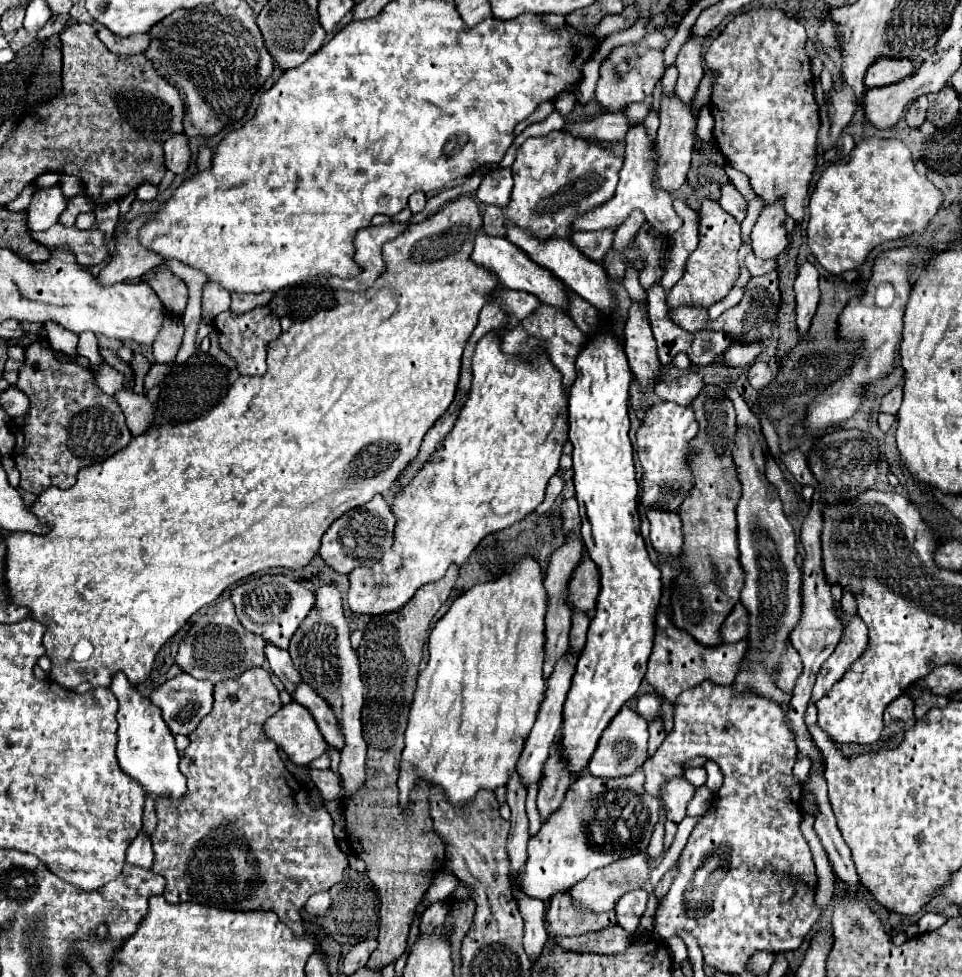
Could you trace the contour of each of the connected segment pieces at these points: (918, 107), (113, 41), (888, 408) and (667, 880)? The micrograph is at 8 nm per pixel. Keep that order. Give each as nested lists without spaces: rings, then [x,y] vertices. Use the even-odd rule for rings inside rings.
[[[921,96],[921,98],[917,98],[917,100],[909,106],[909,110],[907,110],[907,114],[905,114],[907,126],[909,126],[909,128],[919,128],[919,126],[925,122],[925,112],[927,112],[927,98]]]
[[[99,30],[101,42],[115,54],[143,54],[151,42],[149,34],[131,34],[131,36],[117,36],[111,30]]]
[[[901,386],[893,388],[889,394],[883,396],[879,410],[881,410],[881,412],[887,412],[887,414],[897,414],[897,410],[899,410],[899,396],[901,396],[901,394],[903,394]]]
[[[673,864],[673,868],[669,870],[669,872],[665,872],[665,876],[653,886],[653,896],[655,896],[655,900],[657,900],[657,906],[663,902],[663,898],[665,898],[665,894],[667,894],[667,890],[669,890],[669,886],[671,886],[671,882],[673,882],[673,876],[675,876],[675,872],[677,872],[677,864]]]

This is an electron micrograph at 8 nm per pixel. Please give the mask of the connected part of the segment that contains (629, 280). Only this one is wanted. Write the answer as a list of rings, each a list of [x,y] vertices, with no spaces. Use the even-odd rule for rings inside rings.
[[[629,266],[629,268],[627,269],[623,284],[629,294],[629,297],[632,300],[638,302],[647,302],[647,293],[640,285],[639,274],[632,266]]]

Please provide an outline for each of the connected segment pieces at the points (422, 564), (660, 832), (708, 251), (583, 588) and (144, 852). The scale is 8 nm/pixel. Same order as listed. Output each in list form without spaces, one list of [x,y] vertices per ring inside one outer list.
[[[487,334],[477,342],[469,400],[461,408],[453,432],[445,436],[445,442],[441,442],[415,478],[389,500],[395,516],[393,546],[377,564],[359,566],[349,574],[347,604],[355,614],[381,616],[401,610],[421,586],[441,580],[451,564],[465,564],[485,536],[523,520],[543,502],[547,482],[559,470],[567,434],[567,398],[561,374],[545,356],[533,362],[516,359],[515,372],[511,374],[507,374],[507,362],[509,358],[501,352],[499,334]]]
[[[661,806],[661,820],[653,832],[649,845],[645,852],[652,857],[662,856],[663,850],[663,836],[664,836],[665,810]]]
[[[703,200],[703,210],[699,212],[699,216],[701,216],[699,246],[689,256],[683,278],[673,286],[673,290],[667,296],[669,308],[679,308],[679,306],[709,308],[715,302],[723,300],[733,288],[735,280],[739,278],[737,252],[741,248],[741,226],[731,214],[721,210],[719,202],[713,200]]]
[[[587,556],[581,558],[573,578],[569,580],[569,606],[573,612],[591,612],[599,596],[599,570]]]
[[[139,830],[137,838],[131,842],[127,850],[127,862],[135,866],[151,866],[153,864],[153,850],[151,850],[151,840],[145,830]]]

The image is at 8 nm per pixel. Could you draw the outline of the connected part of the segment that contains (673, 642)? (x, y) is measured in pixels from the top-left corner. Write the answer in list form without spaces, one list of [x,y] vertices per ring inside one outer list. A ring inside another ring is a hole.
[[[659,606],[657,618],[655,618],[655,638],[653,638],[653,650],[651,658],[647,662],[647,674],[645,680],[659,692],[665,694],[665,698],[675,704],[675,698],[701,684],[703,680],[715,680],[719,684],[733,684],[733,678],[737,676],[737,666],[741,666],[741,658],[745,658],[745,638],[735,644],[721,644],[717,648],[707,648],[695,642],[689,634],[679,630],[665,610],[665,606]]]

